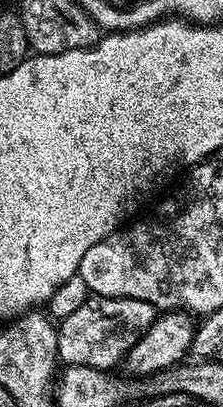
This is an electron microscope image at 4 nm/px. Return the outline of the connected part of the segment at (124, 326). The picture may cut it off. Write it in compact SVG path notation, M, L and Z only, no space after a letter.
M97 296L87 297L84 304L80 304L80 308L76 308L76 312L72 312L72 316L61 319L58 326L58 357L66 366L87 366L88 368L96 368L97 370L110 370L117 367L122 359L126 357L127 352L136 344L136 340L140 336L146 334L146 329L151 326L156 317L156 308L152 304L148 304L144 300L136 300L135 298L100 298Z

